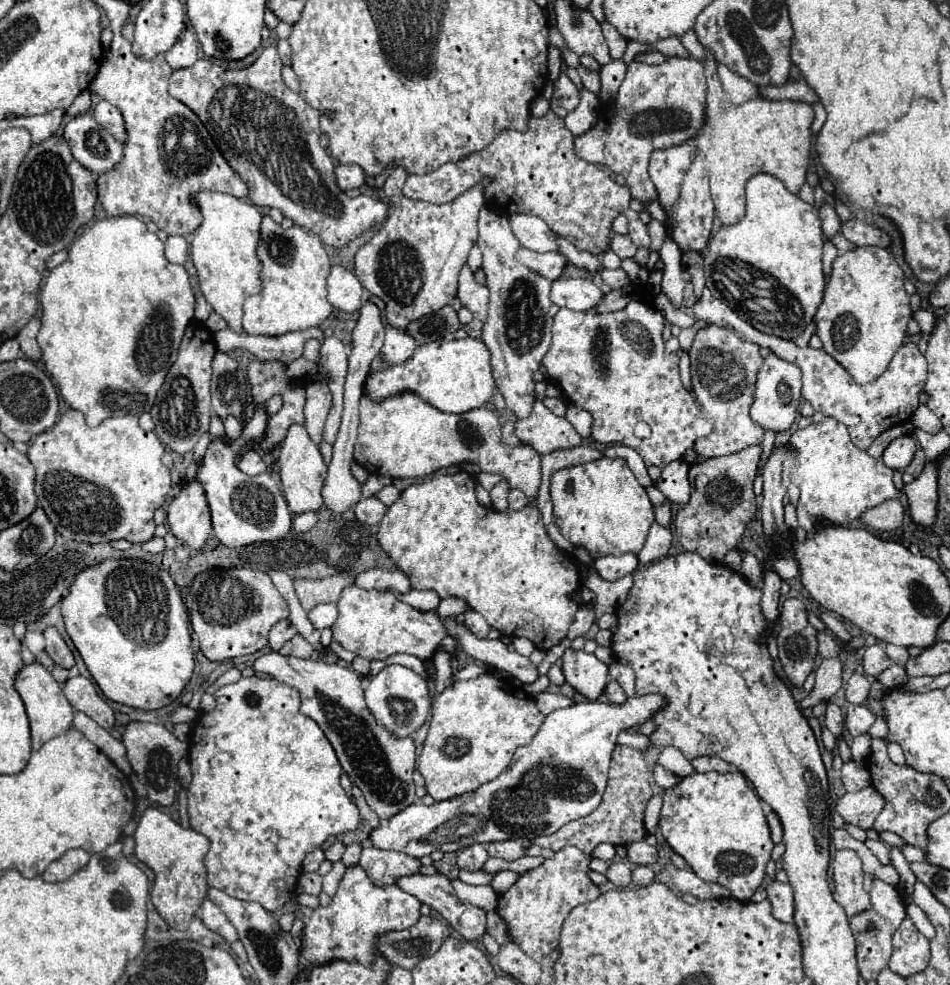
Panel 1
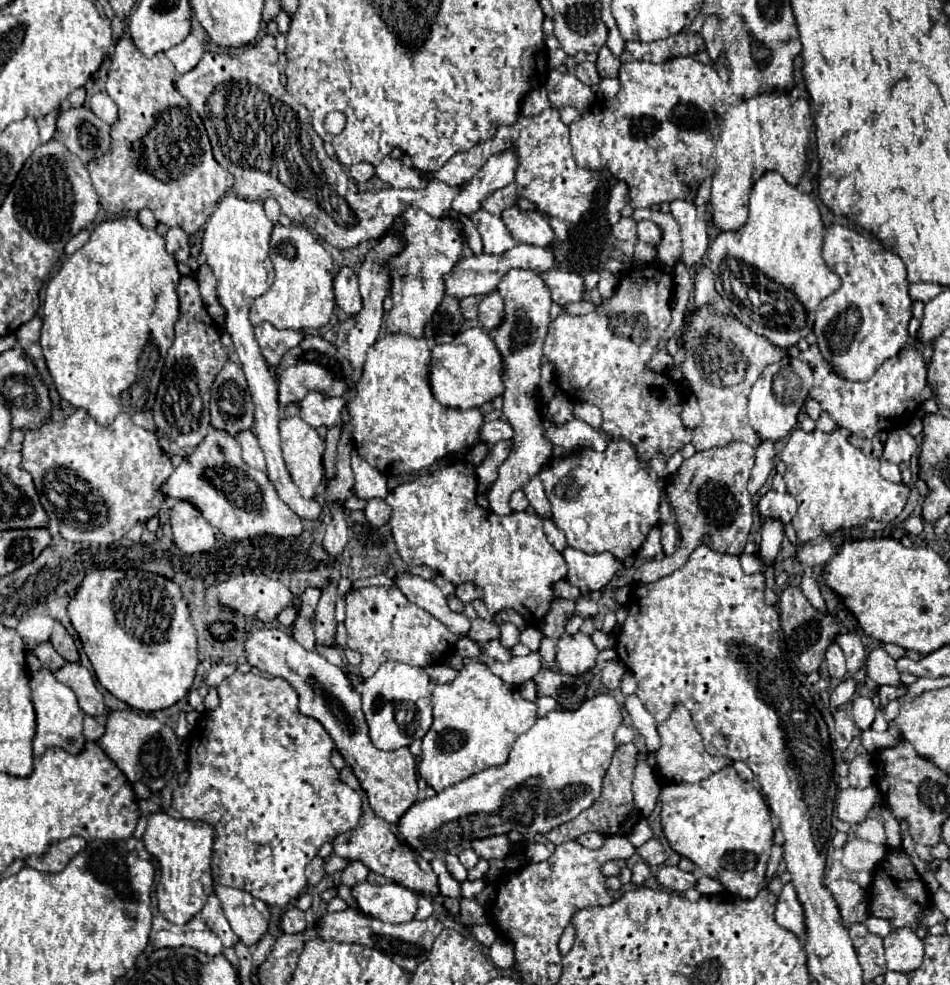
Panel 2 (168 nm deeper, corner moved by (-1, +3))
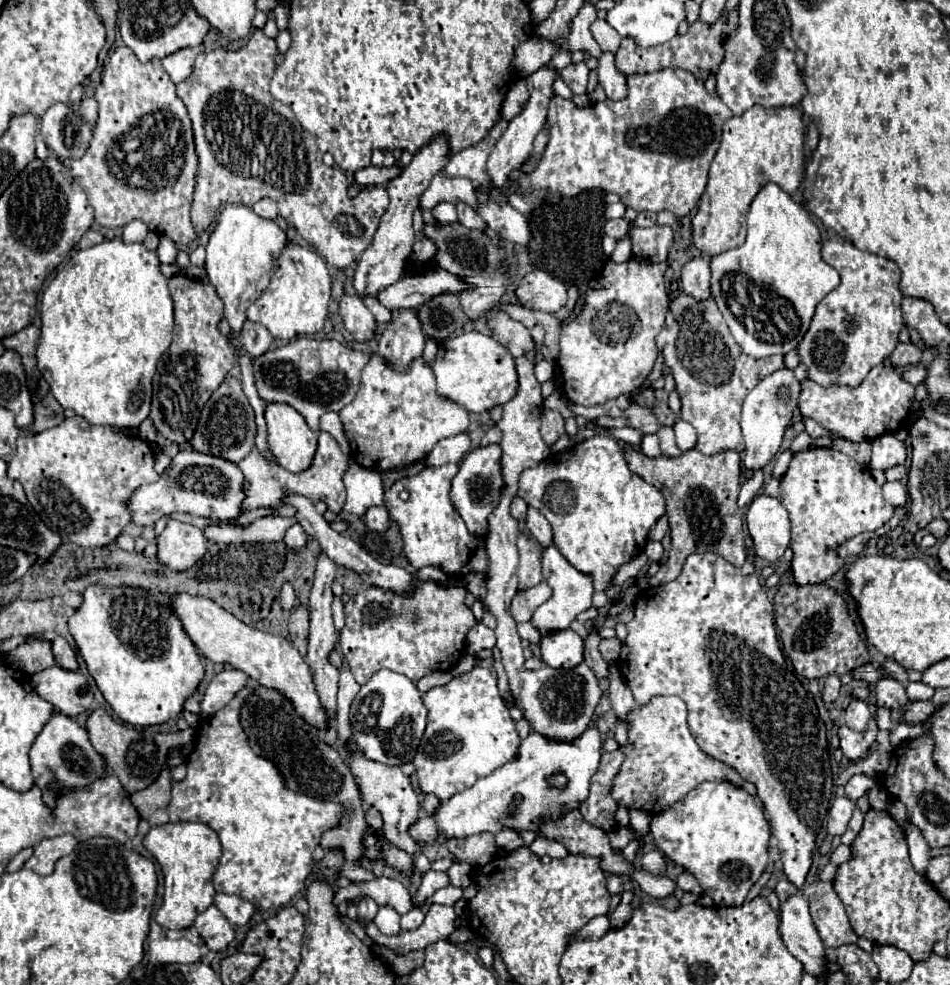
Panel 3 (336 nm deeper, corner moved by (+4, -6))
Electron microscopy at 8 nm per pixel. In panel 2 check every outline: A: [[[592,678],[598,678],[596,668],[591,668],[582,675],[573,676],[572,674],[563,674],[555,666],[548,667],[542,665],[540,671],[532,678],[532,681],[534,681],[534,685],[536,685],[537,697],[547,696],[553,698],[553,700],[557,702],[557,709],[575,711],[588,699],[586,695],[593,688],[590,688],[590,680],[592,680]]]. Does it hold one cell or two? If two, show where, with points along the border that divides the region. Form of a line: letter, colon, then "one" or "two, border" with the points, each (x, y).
A: one

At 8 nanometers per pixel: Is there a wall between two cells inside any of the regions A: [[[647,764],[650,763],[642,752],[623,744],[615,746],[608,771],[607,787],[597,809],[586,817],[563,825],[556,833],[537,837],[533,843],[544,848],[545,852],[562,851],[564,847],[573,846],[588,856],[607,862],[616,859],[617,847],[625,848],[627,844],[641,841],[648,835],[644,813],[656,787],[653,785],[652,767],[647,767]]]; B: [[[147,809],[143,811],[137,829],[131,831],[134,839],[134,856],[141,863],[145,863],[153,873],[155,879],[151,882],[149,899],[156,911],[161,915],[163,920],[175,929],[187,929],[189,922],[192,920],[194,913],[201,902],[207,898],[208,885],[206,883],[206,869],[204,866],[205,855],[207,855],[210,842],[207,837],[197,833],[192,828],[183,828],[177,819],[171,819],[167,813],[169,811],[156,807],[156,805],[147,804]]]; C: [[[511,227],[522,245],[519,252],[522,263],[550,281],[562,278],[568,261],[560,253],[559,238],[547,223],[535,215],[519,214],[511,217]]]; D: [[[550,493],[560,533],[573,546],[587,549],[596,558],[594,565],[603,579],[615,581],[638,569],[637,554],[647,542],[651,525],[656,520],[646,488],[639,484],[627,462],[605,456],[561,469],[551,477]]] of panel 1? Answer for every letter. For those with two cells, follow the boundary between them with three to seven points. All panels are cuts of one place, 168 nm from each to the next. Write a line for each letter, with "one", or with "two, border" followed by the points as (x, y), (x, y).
A: two, border (617, 846), (608, 841), (602, 842), (591, 853), (592, 855)
B: one
C: two, border (522, 248), (529, 248), (536, 252), (559, 252)
D: two, border (636, 554), (629, 551), (620, 554), (607, 554), (596, 558)

